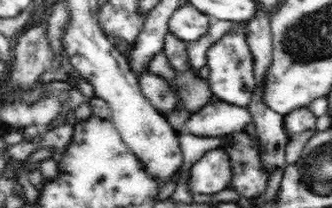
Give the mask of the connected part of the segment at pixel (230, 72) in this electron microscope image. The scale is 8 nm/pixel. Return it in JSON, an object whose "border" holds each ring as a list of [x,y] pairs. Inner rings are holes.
{"border":[[[236,24],[228,34],[215,41],[207,50],[206,65],[209,68],[207,83],[220,100],[228,104],[248,107],[252,98],[256,77],[254,77],[254,57],[246,43],[246,27]]]}

